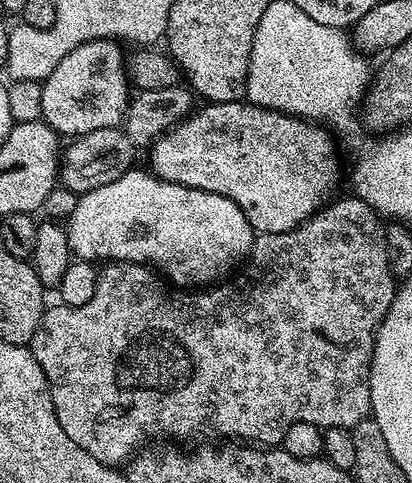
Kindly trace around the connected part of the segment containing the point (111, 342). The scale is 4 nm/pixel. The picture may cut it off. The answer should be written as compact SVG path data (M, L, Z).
M350 194L347 200L337 200L327 203L321 212L314 213L298 228L280 234L261 233L255 239L244 267L229 282L205 290L187 290L182 286L171 286L147 265L110 262L99 271L96 294L92 294L92 299L84 302L84 306L68 306L58 302L55 308L54 305L47 307L28 347L36 362L40 362L40 370L50 386L54 413L60 426L64 426L64 434L68 434L76 446L88 450L88 454L92 454L92 458L100 463L122 466L145 445L142 443L149 436L179 436L182 440L189 436L226 436L222 438L230 442L278 446L288 426L296 422L312 422L312 426L323 430L353 430L361 420L367 419L371 415L370 363L374 357L374 336L378 333L384 314L388 314L388 306L392 306L396 278L388 270L386 229L378 213L356 194Z

